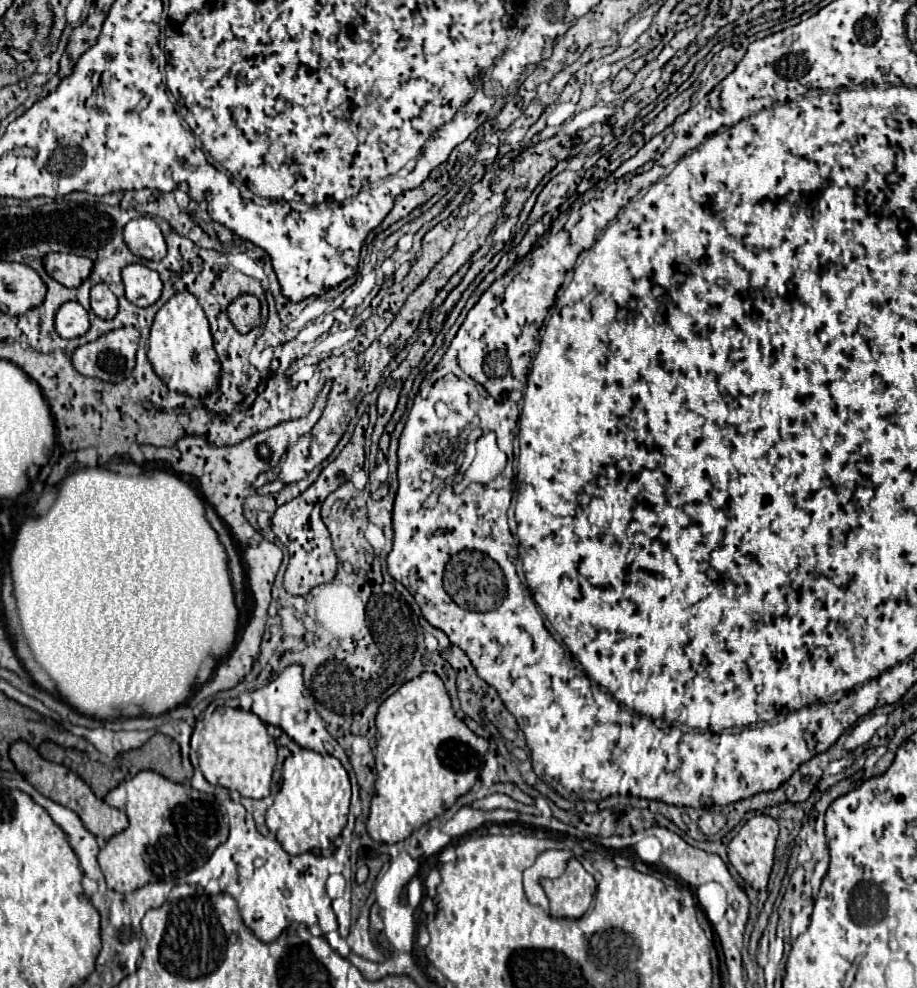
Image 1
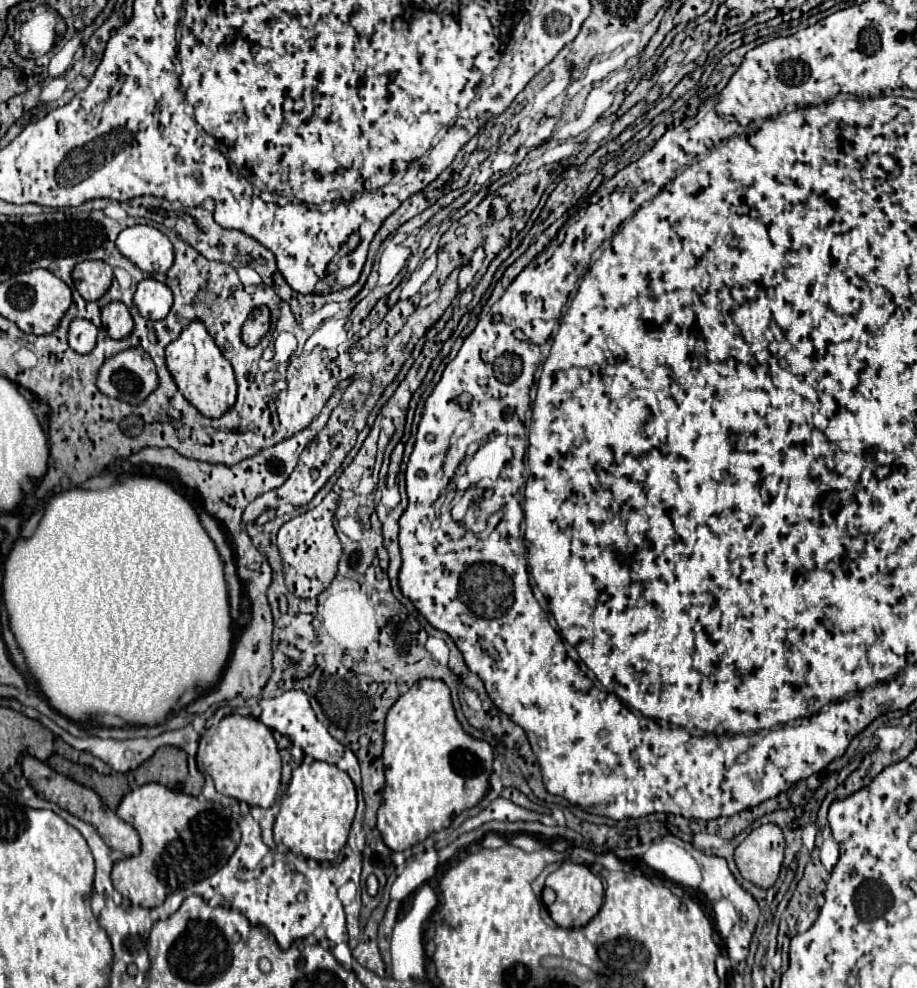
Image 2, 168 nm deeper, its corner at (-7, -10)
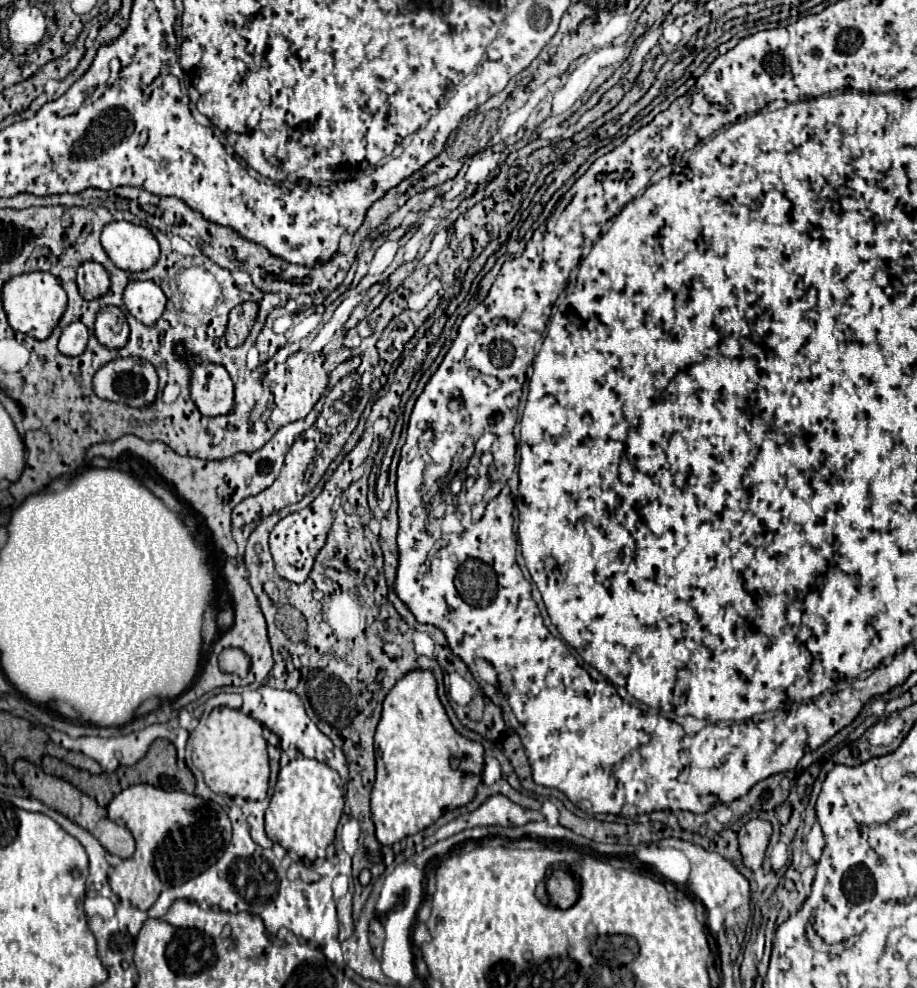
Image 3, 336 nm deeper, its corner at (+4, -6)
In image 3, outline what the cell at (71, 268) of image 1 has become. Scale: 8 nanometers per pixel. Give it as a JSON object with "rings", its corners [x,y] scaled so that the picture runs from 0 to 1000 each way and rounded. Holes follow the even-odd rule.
{"rings":[[[92,265],[85,269],[85,291],[92,304],[105,304],[113,300],[120,291],[120,281],[113,269],[105,265]]]}

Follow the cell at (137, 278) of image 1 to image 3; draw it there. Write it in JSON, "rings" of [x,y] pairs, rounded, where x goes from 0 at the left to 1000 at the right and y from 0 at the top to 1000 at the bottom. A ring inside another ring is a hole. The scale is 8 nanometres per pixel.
{"rings":[[[142,285],[135,294],[135,308],[150,326],[166,330],[181,312],[181,300],[168,285]]]}

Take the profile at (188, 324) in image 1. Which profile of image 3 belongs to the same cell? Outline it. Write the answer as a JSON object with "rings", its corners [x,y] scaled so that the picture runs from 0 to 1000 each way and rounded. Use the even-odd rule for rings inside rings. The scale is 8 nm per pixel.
{"rings":[[[207,366],[207,399],[222,421],[244,421],[255,413],[255,389],[240,368]]]}

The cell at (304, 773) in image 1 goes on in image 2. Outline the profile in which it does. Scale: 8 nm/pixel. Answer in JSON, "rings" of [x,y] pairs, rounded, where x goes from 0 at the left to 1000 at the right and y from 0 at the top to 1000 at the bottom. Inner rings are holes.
{"rings":[[[335,769],[320,779],[313,806],[304,816],[300,830],[300,852],[311,854],[317,862],[347,872],[364,872],[378,854],[381,838],[389,818],[387,794],[378,781],[365,773]]]}

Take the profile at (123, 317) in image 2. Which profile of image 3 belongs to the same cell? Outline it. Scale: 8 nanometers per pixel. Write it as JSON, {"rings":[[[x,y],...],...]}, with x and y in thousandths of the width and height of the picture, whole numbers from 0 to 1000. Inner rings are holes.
{"rings":[[[116,310],[105,320],[105,342],[116,352],[135,352],[142,340],[137,320],[126,310]]]}

